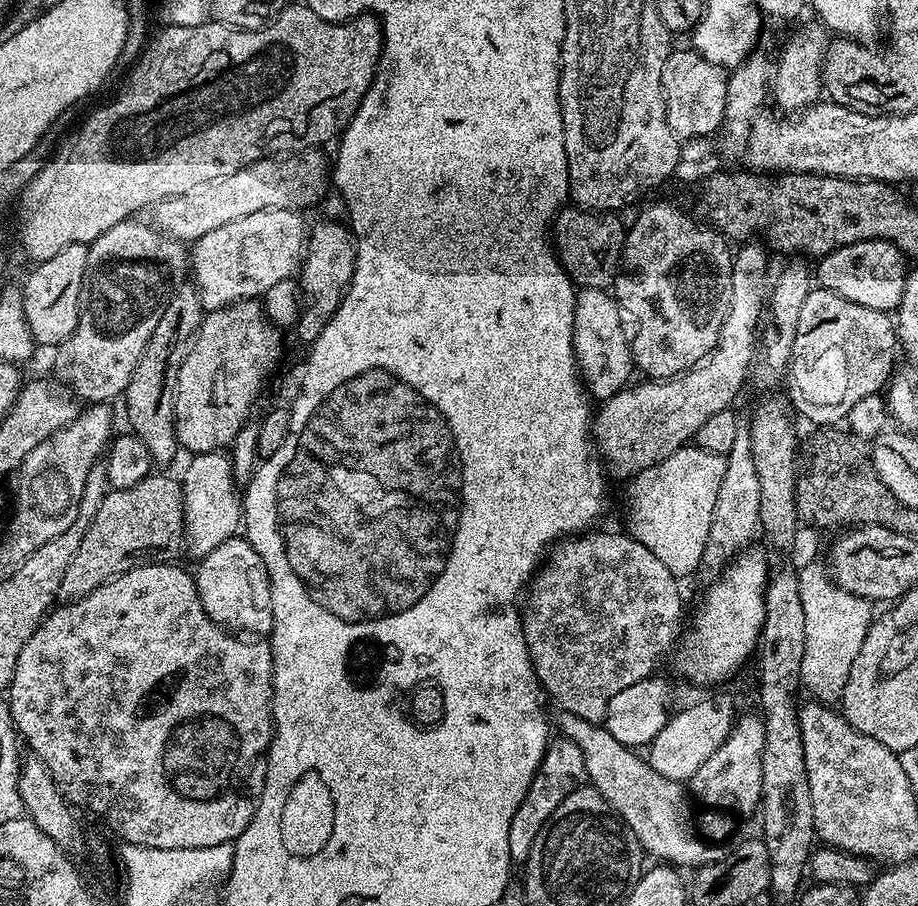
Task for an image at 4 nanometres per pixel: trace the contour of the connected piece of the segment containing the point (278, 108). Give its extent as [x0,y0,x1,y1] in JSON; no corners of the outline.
[18,2,382,262]

